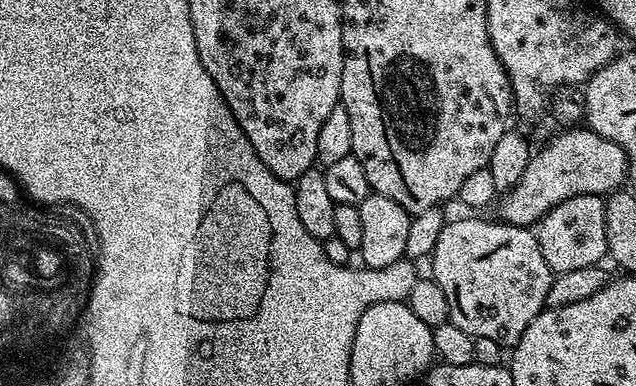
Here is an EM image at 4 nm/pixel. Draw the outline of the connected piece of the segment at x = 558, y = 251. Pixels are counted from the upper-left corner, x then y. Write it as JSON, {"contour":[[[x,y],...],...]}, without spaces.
{"contour":[[[601,194],[572,196],[549,210],[537,223],[536,233],[540,252],[548,260],[548,268],[555,274],[572,272],[575,268],[597,266],[608,254],[606,227],[606,198]]]}

